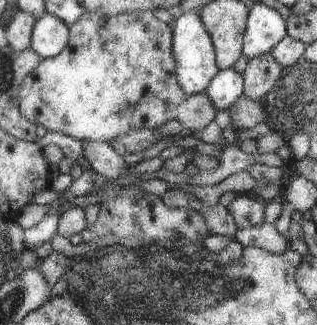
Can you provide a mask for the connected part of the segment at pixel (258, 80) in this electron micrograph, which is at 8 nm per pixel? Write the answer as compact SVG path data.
M272 53L249 60L243 77L243 96L255 101L263 101L265 95L277 85L283 74L282 66Z

